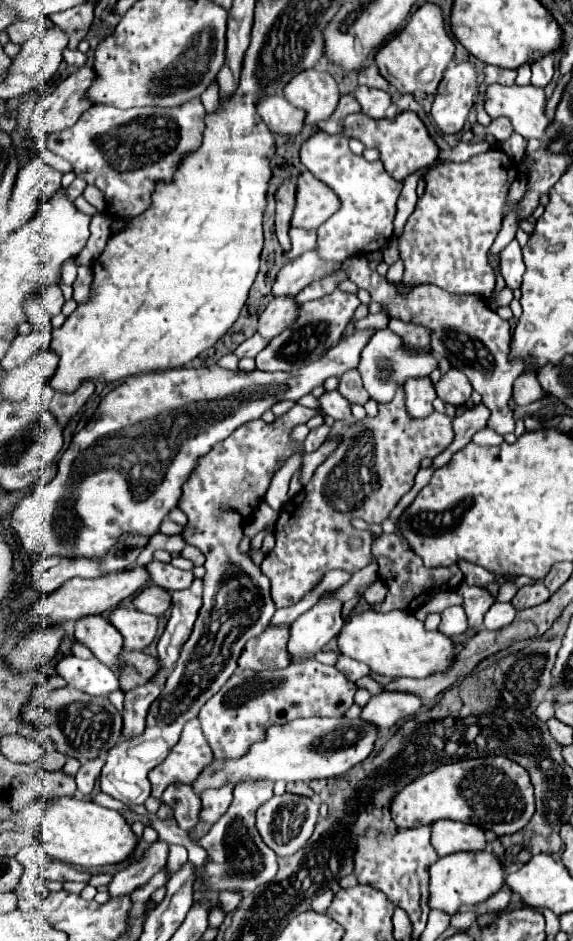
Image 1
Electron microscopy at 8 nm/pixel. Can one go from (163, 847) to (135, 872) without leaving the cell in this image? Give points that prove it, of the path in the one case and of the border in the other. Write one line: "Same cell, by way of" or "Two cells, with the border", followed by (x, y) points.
Same cell, by way of (150, 857)

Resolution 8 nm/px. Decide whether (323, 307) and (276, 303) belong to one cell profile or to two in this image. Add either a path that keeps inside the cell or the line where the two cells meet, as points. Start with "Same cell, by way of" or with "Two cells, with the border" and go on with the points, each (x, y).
Two cells, with the border (270, 341), (273, 338), (279, 336), (281, 332), (287, 330), (287, 328), (293, 326), (293, 324), (297, 321), (300, 305)

